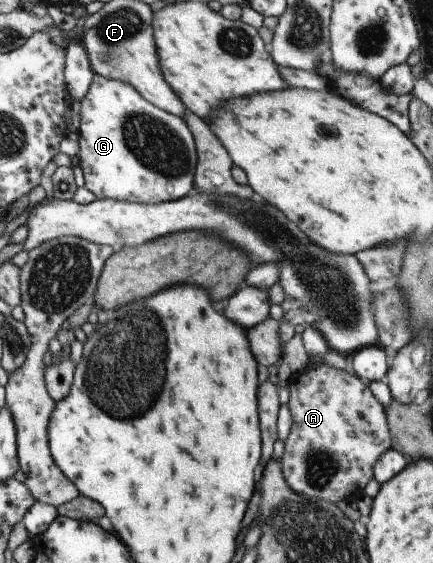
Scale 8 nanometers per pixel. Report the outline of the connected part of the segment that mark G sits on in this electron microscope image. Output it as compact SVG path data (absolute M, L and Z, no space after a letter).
M93 74L79 105L79 127L75 133L78 141L77 165L82 171L85 189L95 196L95 200L111 198L156 204L182 198L193 191L196 147L183 118L145 101L135 87L99 74Z

